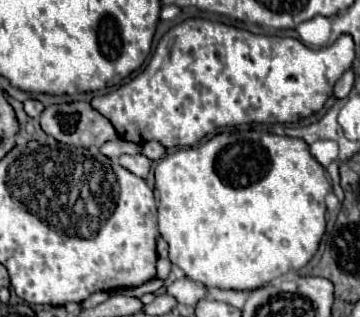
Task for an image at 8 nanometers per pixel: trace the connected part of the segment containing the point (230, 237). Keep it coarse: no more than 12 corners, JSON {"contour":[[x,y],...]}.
{"contour":[[220,132],[156,164],[170,262],[206,288],[304,268],[326,170]]}

